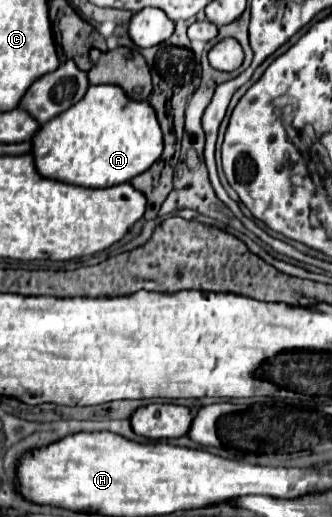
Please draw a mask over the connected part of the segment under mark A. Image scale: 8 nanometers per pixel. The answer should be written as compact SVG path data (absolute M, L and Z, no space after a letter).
M89 86L83 100L73 108L41 124L31 144L35 168L43 178L105 188L129 182L145 172L163 152L163 134L155 112L145 102L127 100L119 86Z

